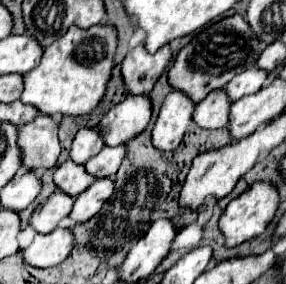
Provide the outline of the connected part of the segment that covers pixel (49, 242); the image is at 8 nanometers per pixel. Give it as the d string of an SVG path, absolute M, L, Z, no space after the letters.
M56 228L50 234L38 234L34 242L24 250L26 264L48 268L60 264L74 248L72 228Z

